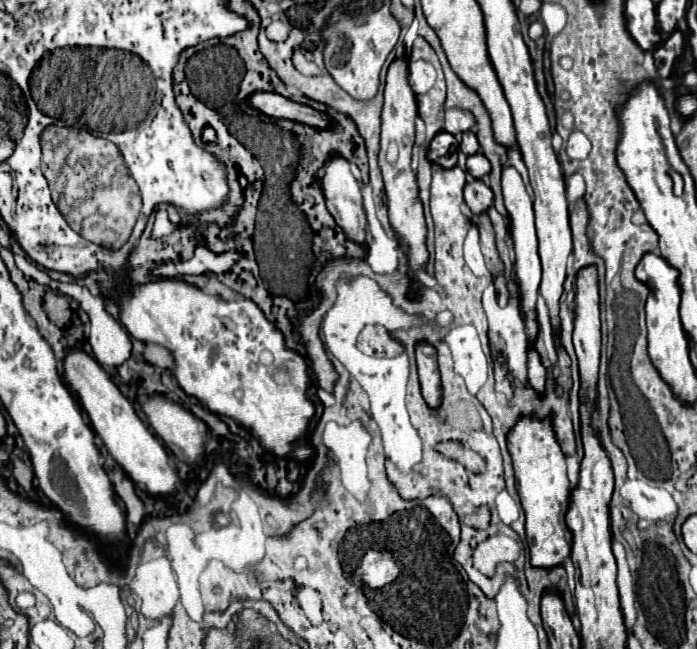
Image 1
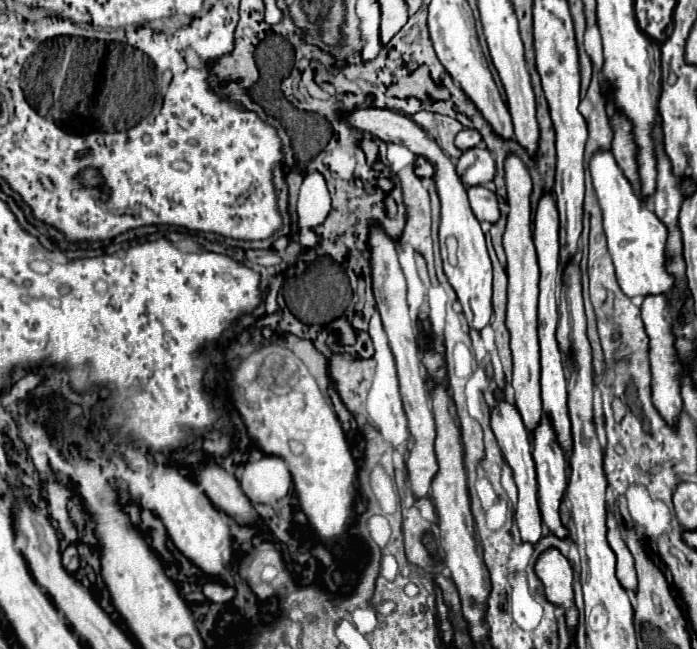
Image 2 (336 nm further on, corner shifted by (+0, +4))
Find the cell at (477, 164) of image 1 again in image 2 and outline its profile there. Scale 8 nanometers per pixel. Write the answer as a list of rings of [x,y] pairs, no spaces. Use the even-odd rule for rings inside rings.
[[[474,146],[470,150],[464,150],[458,164],[456,172],[464,186],[478,186],[484,182],[490,182],[496,174],[494,158],[484,146]]]

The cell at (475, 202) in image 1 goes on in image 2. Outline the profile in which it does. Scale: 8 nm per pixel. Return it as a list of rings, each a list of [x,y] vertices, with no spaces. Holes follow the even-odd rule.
[[[472,186],[468,188],[468,200],[470,200],[470,208],[474,212],[474,216],[480,222],[496,222],[500,218],[500,210],[498,210],[498,196],[494,192],[490,192],[484,186]]]

